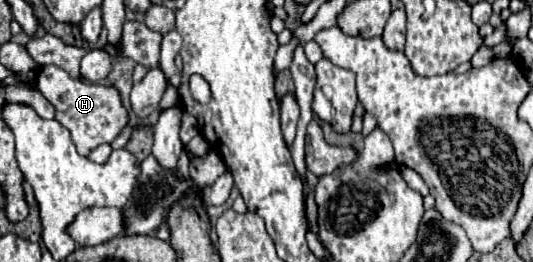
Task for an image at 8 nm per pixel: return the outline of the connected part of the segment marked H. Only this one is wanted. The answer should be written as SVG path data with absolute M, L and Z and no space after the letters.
M41 66L35 76L35 88L53 104L55 120L69 130L71 140L81 156L89 156L89 152L99 144L111 144L127 126L127 110L123 108L115 88L73 80L65 70L57 66Z

